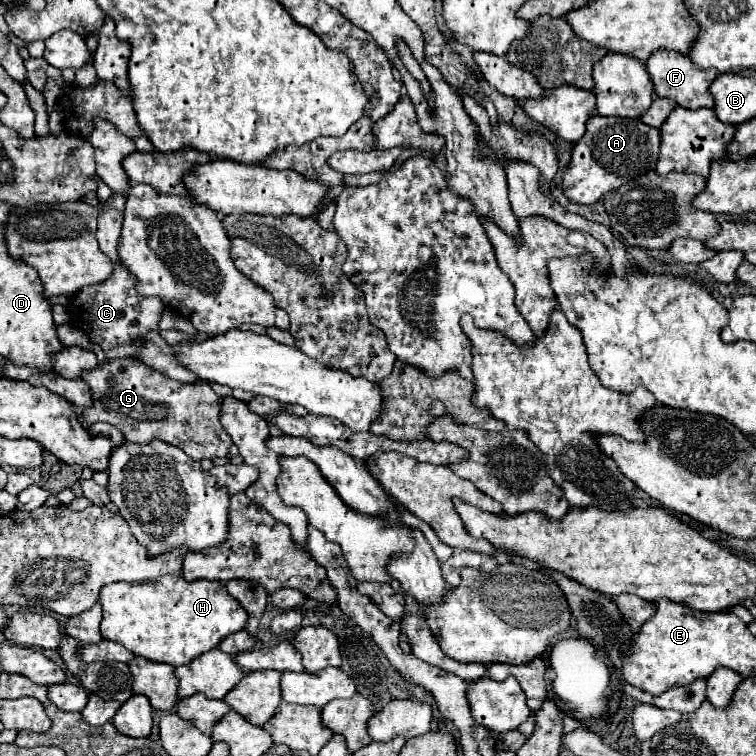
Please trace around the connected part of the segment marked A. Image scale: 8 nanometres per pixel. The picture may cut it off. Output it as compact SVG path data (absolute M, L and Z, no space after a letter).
M592 116L586 134L572 148L572 158L564 170L562 188L568 200L578 204L594 204L606 192L654 170L660 146L660 130L646 126L640 120L616 116Z

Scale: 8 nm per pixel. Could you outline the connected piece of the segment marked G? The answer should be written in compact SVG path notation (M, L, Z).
M128 358L104 362L90 374L82 374L82 380L86 380L94 394L94 406L82 412L88 426L98 420L108 422L130 442L150 442L158 438L182 448L198 462L224 458L232 446L230 436L218 422L220 396L206 382L198 382L198 386L174 382L144 362L130 362Z

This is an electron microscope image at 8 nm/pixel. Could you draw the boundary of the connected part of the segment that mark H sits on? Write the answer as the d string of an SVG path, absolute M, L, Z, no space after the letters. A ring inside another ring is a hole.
M162 576L158 580L140 582L140 584L128 584L128 582L108 584L102 588L100 604L104 610L104 618L100 622L104 638L122 644L136 656L144 656L152 662L164 662L172 666L190 664L200 654L216 648L228 634L244 630L248 622L246 610L242 610L236 598L230 598L222 582L206 582L206 580L186 582L182 576Z

